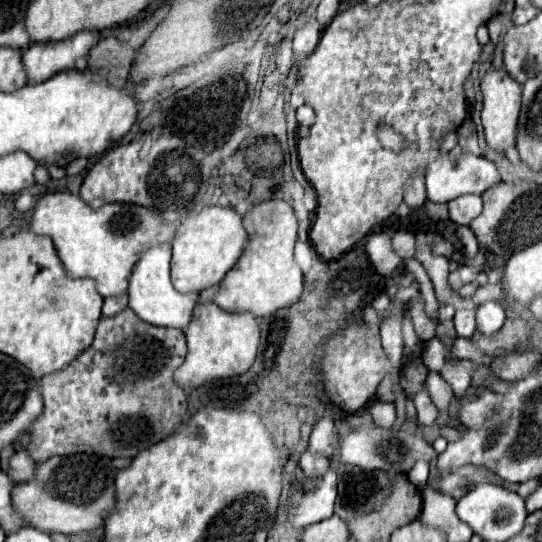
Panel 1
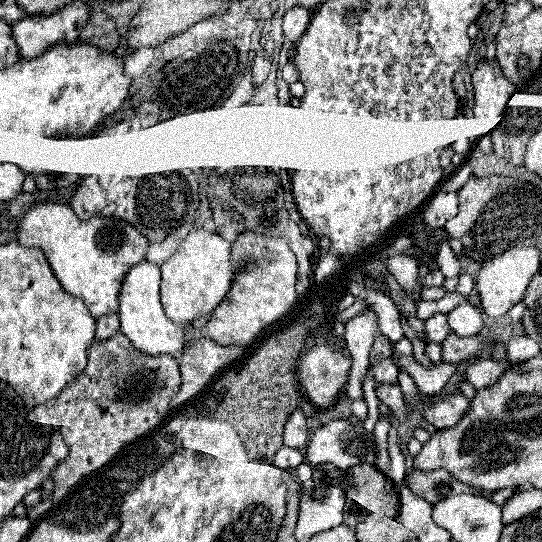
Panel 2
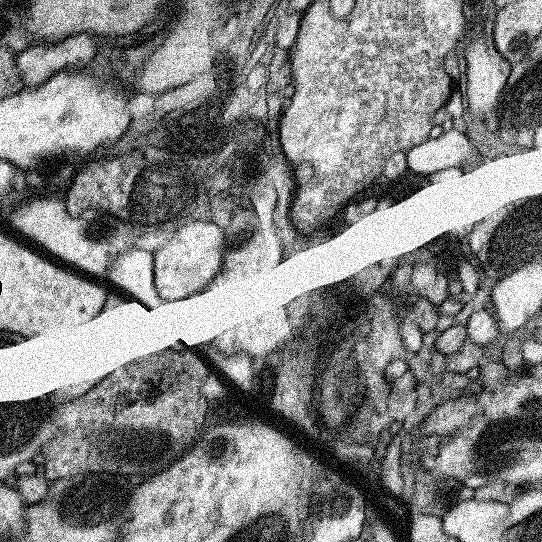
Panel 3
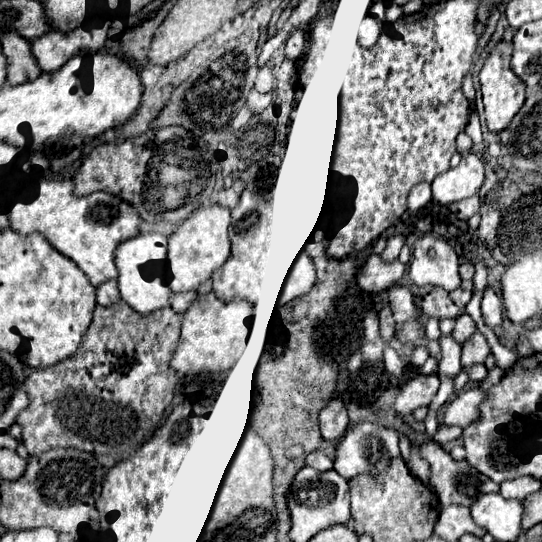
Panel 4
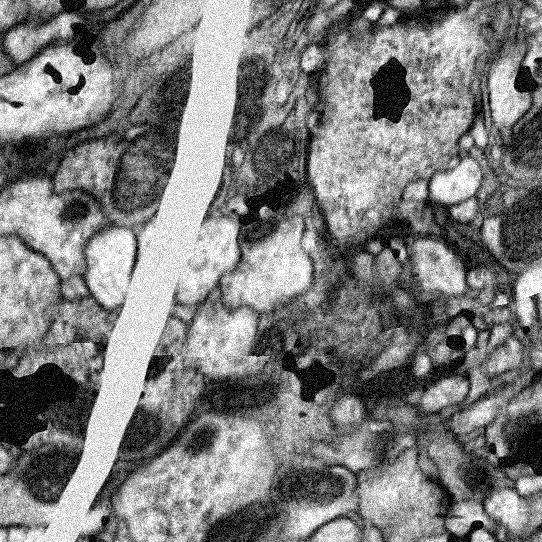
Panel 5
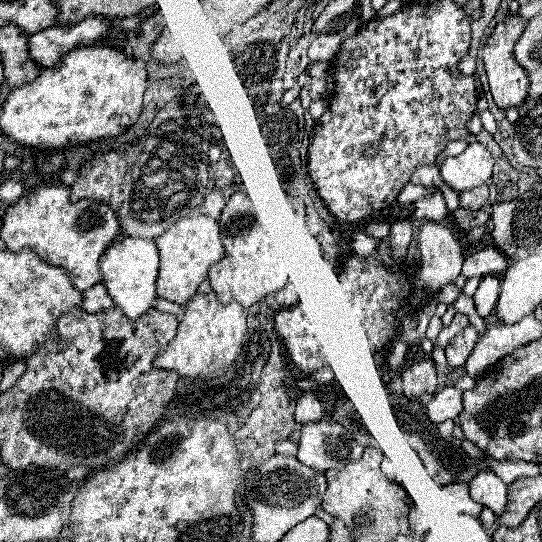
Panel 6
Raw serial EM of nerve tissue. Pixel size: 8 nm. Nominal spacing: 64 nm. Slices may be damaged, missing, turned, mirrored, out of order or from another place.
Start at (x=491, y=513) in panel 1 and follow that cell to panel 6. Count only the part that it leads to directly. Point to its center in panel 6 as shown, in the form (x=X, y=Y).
(x=490, y=490)

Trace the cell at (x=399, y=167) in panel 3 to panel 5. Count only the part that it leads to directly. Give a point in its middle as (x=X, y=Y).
(x=416, y=192)

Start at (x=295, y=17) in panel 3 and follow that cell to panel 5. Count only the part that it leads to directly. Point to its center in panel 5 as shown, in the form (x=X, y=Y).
(x=313, y=58)

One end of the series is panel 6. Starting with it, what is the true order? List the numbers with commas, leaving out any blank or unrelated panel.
6, 5, 4, 3, 2, 1

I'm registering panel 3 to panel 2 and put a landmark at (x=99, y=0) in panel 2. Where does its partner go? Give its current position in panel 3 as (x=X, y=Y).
(x=102, y=40)

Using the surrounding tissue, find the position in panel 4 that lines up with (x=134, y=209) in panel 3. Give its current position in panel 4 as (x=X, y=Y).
(x=149, y=194)

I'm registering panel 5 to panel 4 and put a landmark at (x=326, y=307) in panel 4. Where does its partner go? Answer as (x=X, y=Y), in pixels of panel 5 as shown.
(x=324, y=310)

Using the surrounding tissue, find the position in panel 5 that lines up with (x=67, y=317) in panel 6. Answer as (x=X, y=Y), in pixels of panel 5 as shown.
(x=43, y=301)

